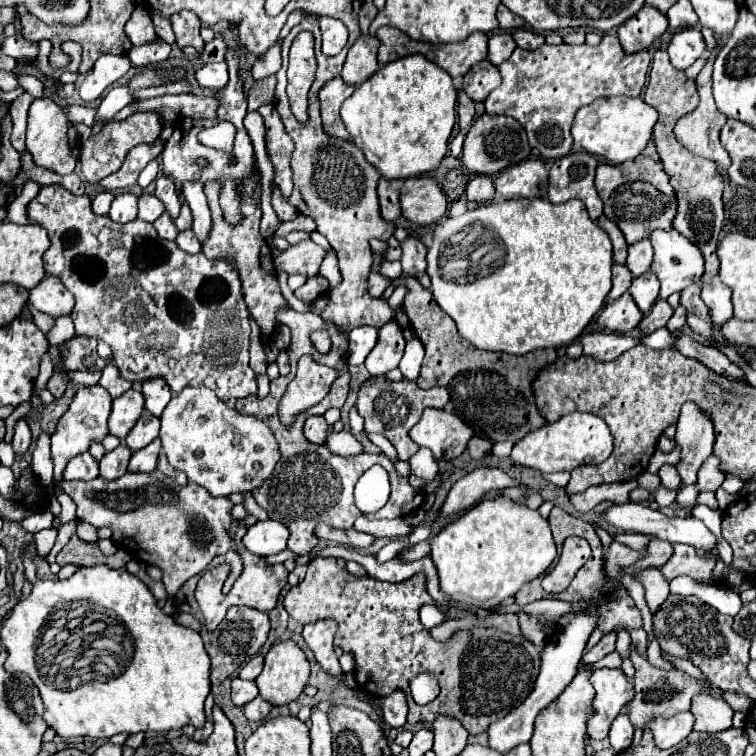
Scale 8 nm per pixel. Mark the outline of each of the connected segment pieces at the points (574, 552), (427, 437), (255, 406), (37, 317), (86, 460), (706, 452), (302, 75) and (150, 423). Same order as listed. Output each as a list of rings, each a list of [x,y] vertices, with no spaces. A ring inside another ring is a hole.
[[[577,536],[567,538],[563,542],[563,552],[557,566],[541,582],[543,590],[551,594],[563,592],[575,578],[577,570],[587,562],[589,556],[591,556],[591,548],[585,538],[577,538]]]
[[[427,408],[421,420],[411,428],[409,436],[419,446],[429,448],[435,460],[453,460],[467,448],[467,442],[473,436],[473,428],[453,412]]]
[[[285,306],[285,308],[279,308],[275,312],[275,316],[281,320],[281,324],[289,326],[291,328],[291,334],[293,334],[291,346],[287,348],[289,358],[291,358],[291,372],[287,376],[279,376],[277,380],[271,380],[271,392],[269,392],[267,398],[257,400],[257,396],[247,396],[247,398],[237,400],[235,402],[235,408],[241,414],[249,414],[249,416],[255,416],[257,414],[255,418],[263,420],[273,430],[273,436],[275,436],[275,440],[279,444],[279,452],[281,452],[281,460],[277,462],[273,474],[259,488],[253,490],[253,498],[269,514],[271,520],[277,520],[277,522],[281,522],[281,524],[285,524],[289,528],[291,536],[289,536],[287,548],[291,552],[295,552],[297,556],[309,556],[313,552],[313,548],[319,544],[319,538],[315,534],[315,526],[317,524],[325,522],[327,526],[331,526],[335,530],[345,530],[345,528],[351,528],[353,522],[355,522],[355,518],[359,518],[359,516],[365,516],[369,520],[393,520],[395,518],[405,517],[409,512],[413,512],[413,510],[419,508],[421,496],[417,498],[417,492],[409,486],[408,477],[397,476],[393,462],[385,454],[367,454],[367,452],[361,452],[357,456],[343,458],[343,456],[331,454],[327,450],[327,446],[317,446],[317,444],[313,444],[313,442],[309,442],[305,438],[303,435],[303,420],[307,416],[323,415],[325,410],[333,407],[341,409],[345,398],[347,398],[347,392],[349,392],[349,372],[347,372],[347,366],[345,366],[345,358],[343,358],[345,356],[345,350],[347,350],[347,338],[343,338],[343,334],[339,334],[335,330],[335,326],[331,326],[329,322],[325,322],[323,318],[319,318],[319,314],[313,314],[313,312],[303,312],[301,314],[301,312],[295,312],[291,306]],[[313,330],[327,330],[329,332],[331,350],[327,354],[319,354],[317,348],[313,346],[313,342],[311,342],[311,332]],[[303,354],[311,354],[321,364],[329,364],[333,368],[339,368],[341,370],[341,376],[331,386],[331,390],[329,390],[329,394],[325,396],[323,402],[319,402],[313,408],[307,408],[307,410],[301,412],[295,418],[295,422],[287,428],[281,422],[277,410],[279,410],[281,396],[287,390],[287,384],[295,376],[297,360]],[[375,464],[381,464],[387,470],[390,478],[391,494],[389,500],[387,500],[387,504],[381,510],[377,510],[375,514],[361,514],[361,510],[353,502],[353,488],[355,488],[355,482],[359,480],[359,476],[365,470],[369,470],[371,466],[375,466]]]
[[[29,301],[26,303],[27,311],[25,311],[25,315],[27,315],[27,318],[31,319],[35,322],[37,327],[44,333],[48,333],[51,328],[54,326],[55,319],[50,317],[49,315],[43,314],[39,311],[37,311],[33,306],[30,304]]]
[[[83,452],[67,464],[63,480],[93,480],[97,476],[99,476],[99,462],[89,452]]]
[[[693,402],[683,404],[675,432],[675,442],[677,446],[681,446],[681,458],[675,466],[681,476],[679,488],[697,482],[697,472],[701,464],[711,456],[713,438],[715,434],[711,420],[705,414],[701,414]]]
[[[299,32],[289,50],[289,68],[287,68],[287,96],[291,104],[293,116],[305,124],[309,120],[307,114],[307,94],[315,80],[317,58],[315,58],[315,38],[311,32]]]
[[[143,412],[141,418],[137,420],[137,424],[133,426],[133,430],[129,432],[129,436],[125,438],[125,444],[135,452],[145,448],[147,444],[151,444],[157,436],[159,436],[159,418],[153,416],[151,412]]]

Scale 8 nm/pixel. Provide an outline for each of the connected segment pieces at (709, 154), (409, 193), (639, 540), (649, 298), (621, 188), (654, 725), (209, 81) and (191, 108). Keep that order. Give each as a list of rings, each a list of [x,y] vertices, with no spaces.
[[[713,52],[713,56],[707,60],[705,68],[699,72],[699,76],[697,76],[697,80],[695,80],[695,82],[697,82],[699,96],[701,96],[701,102],[699,102],[699,106],[697,106],[691,114],[687,114],[683,120],[679,120],[679,122],[675,124],[675,138],[677,138],[691,154],[701,156],[701,158],[709,158],[709,160],[713,160],[717,166],[721,166],[723,170],[727,170],[727,168],[731,166],[731,158],[729,158],[727,150],[721,146],[721,142],[719,142],[719,132],[721,132],[721,128],[725,126],[727,116],[717,110],[717,106],[715,106],[715,102],[713,102],[713,94],[711,94],[711,70],[713,70],[713,60],[715,60],[715,56],[717,56],[717,52]]]
[[[413,176],[401,186],[401,212],[407,220],[427,226],[445,216],[447,200],[433,178]]]
[[[627,532],[615,534],[613,538],[619,540],[619,542],[623,542],[623,544],[629,544],[629,546],[633,546],[633,548],[645,548],[647,542],[649,542],[647,536],[641,536],[641,534],[627,534]]]
[[[645,272],[637,278],[633,278],[633,284],[631,284],[629,292],[631,292],[635,304],[639,306],[639,310],[643,314],[649,314],[651,306],[657,300],[657,294],[659,294],[659,280],[653,272]]]
[[[647,154],[623,164],[599,164],[595,176],[595,188],[605,204],[605,216],[611,218],[629,244],[649,238],[653,230],[671,230],[673,218],[677,214],[677,196],[669,182],[667,172],[659,160]]]
[[[681,712],[667,720],[655,720],[651,722],[651,732],[655,736],[655,744],[659,748],[671,748],[679,744],[683,738],[687,738],[693,731],[693,714]]]
[[[219,62],[219,64],[205,64],[203,68],[199,68],[199,70],[197,70],[195,78],[197,78],[197,82],[199,82],[201,86],[221,90],[221,88],[229,82],[227,62]]]
[[[165,94],[165,96],[157,96],[157,98],[149,98],[149,100],[141,100],[137,104],[125,106],[113,120],[125,120],[133,112],[139,112],[139,110],[157,110],[161,106],[175,110],[179,116],[207,118],[207,120],[211,120],[217,114],[219,98],[217,96],[193,96],[193,94],[179,94],[179,96]]]

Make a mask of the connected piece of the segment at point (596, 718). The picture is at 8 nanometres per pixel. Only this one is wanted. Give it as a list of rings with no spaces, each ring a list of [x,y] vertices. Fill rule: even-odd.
[[[601,668],[591,674],[591,684],[595,688],[595,700],[593,708],[595,714],[591,716],[591,722],[587,726],[589,738],[607,738],[611,730],[611,722],[619,716],[621,708],[631,702],[633,698],[633,686],[627,682],[623,670],[615,668]]]

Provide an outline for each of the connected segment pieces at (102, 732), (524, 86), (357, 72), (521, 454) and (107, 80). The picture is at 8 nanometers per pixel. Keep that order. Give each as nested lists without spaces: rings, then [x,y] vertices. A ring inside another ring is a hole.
[[[21,553],[22,563],[25,567],[25,574],[29,582],[33,584],[33,590],[29,594],[29,598],[25,598],[23,602],[19,602],[13,608],[13,614],[7,618],[7,622],[3,624],[1,630],[1,642],[7,648],[9,656],[5,660],[5,670],[7,672],[25,672],[29,674],[29,678],[35,682],[35,686],[41,692],[41,698],[45,702],[45,722],[55,728],[55,732],[63,738],[73,738],[73,736],[91,736],[91,738],[111,738],[115,734],[137,734],[137,732],[169,732],[169,730],[181,730],[187,724],[193,724],[197,730],[203,728],[205,724],[205,712],[203,712],[203,702],[211,692],[211,682],[209,682],[209,672],[211,672],[211,662],[209,662],[209,654],[203,648],[203,640],[199,636],[199,632],[185,628],[181,624],[177,624],[171,616],[167,616],[155,602],[153,594],[149,592],[149,588],[131,572],[127,572],[125,568],[113,570],[107,566],[93,566],[93,568],[81,568],[77,570],[71,578],[67,580],[41,580],[37,578],[36,567],[33,563],[32,556],[28,553]],[[71,646],[81,646],[81,654],[71,654]]]
[[[605,34],[601,44],[597,44],[597,46],[589,46],[589,44],[573,46],[573,44],[563,42],[559,46],[543,44],[537,50],[517,48],[513,52],[513,56],[499,66],[503,82],[499,88],[495,88],[487,96],[485,110],[487,110],[487,114],[505,114],[505,116],[511,116],[517,122],[521,122],[521,126],[527,130],[531,148],[537,148],[543,160],[557,160],[571,152],[571,144],[573,144],[571,126],[573,126],[577,110],[581,106],[591,104],[593,100],[597,100],[601,96],[639,96],[645,86],[645,80],[647,80],[649,62],[651,62],[651,58],[645,50],[637,52],[637,54],[625,54],[617,40],[617,34]]]
[[[361,36],[347,52],[341,78],[345,84],[359,86],[375,74],[377,66],[377,48],[379,40],[375,36]]]
[[[573,412],[559,418],[557,422],[531,430],[525,438],[515,442],[509,458],[519,466],[535,468],[541,472],[555,472],[555,470],[573,470],[575,466],[581,464],[599,464],[611,454],[611,450],[613,442],[605,420],[587,412]]]
[[[105,54],[95,62],[95,68],[87,72],[85,80],[79,86],[79,96],[85,102],[91,102],[103,94],[103,90],[119,80],[131,67],[131,62],[126,55]]]

